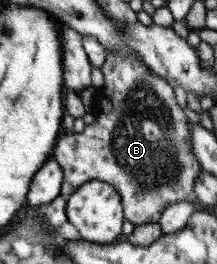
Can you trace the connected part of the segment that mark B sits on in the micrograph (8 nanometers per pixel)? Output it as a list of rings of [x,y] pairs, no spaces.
[[[106,51],[99,68],[104,78],[92,99],[93,123],[84,125],[81,133],[72,135],[63,132],[52,150],[51,159],[62,169],[59,196],[67,201],[82,184],[92,180],[101,181],[117,191],[125,220],[134,226],[155,223],[169,204],[193,196],[194,179],[201,167],[191,152],[189,123],[174,98],[172,87],[151,73],[137,54],[116,56]]]

